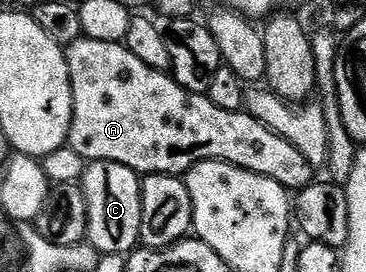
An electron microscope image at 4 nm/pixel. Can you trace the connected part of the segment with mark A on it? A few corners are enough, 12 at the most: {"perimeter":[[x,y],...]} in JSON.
{"perimeter":[[124,44],[65,49],[67,145],[184,175],[226,161],[290,191],[315,168]]}

